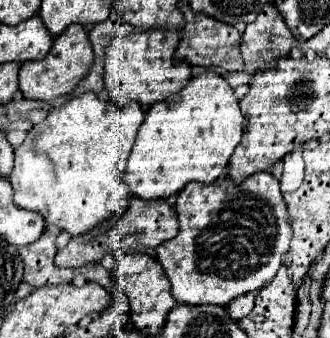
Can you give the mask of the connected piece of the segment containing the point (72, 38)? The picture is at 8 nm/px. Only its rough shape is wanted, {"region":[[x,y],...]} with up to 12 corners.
{"region":[[83,26],[55,38],[47,58],[21,64],[19,90],[51,102],[93,64]]}

